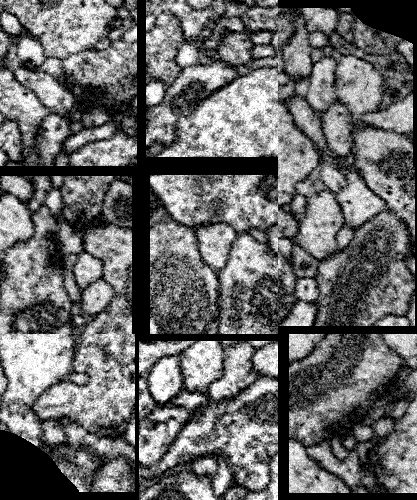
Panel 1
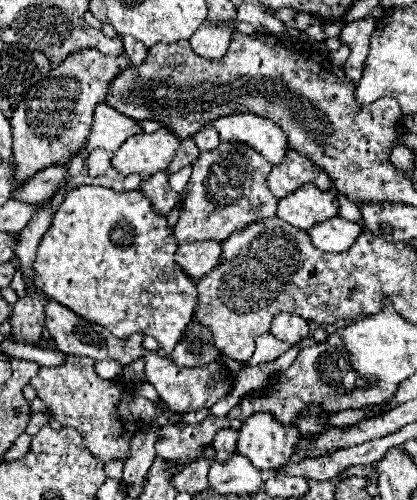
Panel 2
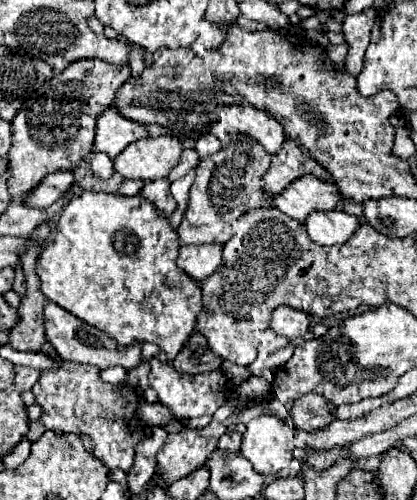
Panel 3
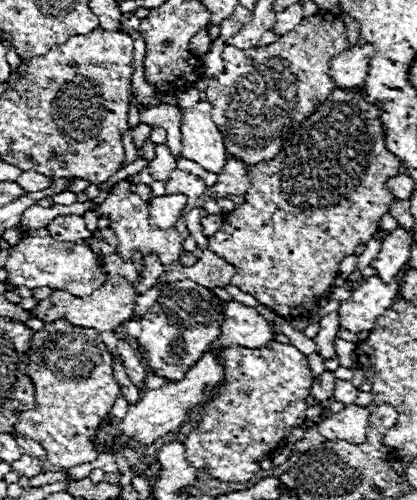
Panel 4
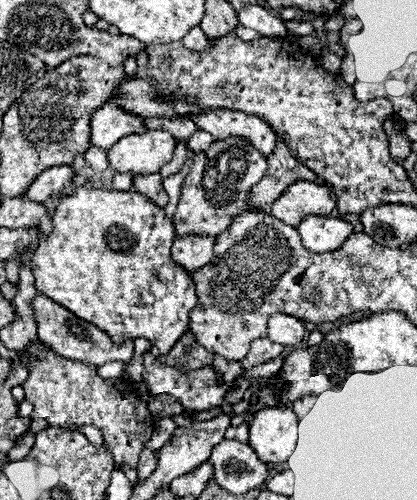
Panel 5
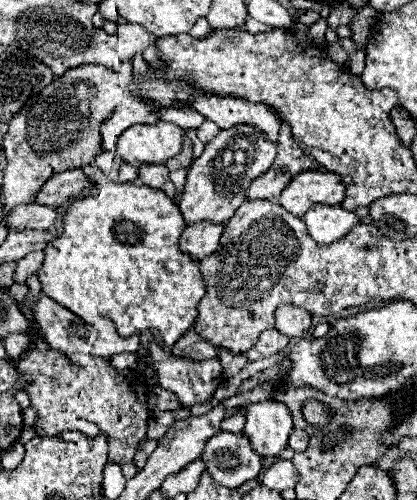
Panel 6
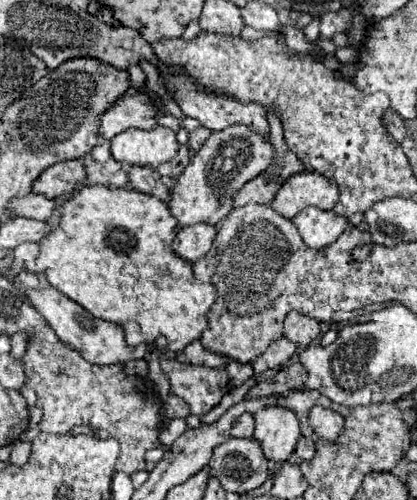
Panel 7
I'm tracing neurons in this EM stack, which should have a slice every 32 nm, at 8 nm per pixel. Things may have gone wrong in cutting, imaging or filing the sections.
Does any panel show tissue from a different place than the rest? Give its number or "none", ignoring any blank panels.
4

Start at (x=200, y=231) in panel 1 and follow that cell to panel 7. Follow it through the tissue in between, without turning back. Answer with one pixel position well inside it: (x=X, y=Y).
(x=192, y=243)

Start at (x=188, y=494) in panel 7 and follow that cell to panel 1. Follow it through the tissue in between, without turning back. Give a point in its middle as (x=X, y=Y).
(x=7, y=138)

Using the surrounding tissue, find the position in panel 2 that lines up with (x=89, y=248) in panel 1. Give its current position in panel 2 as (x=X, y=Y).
(x=248, y=356)

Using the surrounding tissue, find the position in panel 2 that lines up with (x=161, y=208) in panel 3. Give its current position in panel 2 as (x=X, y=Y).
(x=160, y=202)

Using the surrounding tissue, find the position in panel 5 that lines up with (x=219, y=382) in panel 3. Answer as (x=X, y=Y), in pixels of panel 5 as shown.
(x=211, y=377)

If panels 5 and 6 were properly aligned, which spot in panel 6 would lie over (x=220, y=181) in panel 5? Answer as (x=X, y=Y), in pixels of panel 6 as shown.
(x=227, y=173)

